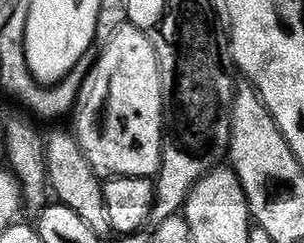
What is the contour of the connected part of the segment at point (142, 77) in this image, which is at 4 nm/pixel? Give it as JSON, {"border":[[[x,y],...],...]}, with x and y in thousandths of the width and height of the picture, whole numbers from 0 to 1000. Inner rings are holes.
{"border":[[[418,86],[405,103],[391,103],[391,119],[378,119],[378,136],[365,136],[365,152],[352,173],[329,181],[326,206],[332,214],[319,226],[319,259],[296,267],[293,296],[283,300],[280,329],[270,333],[266,362],[253,374],[253,523],[247,519],[247,551],[260,597],[309,704],[329,712],[336,724],[513,724],[516,687],[530,675],[530,313],[536,305],[536,263],[530,247],[510,235],[510,185],[497,185],[484,136],[470,136],[441,95]]]}

